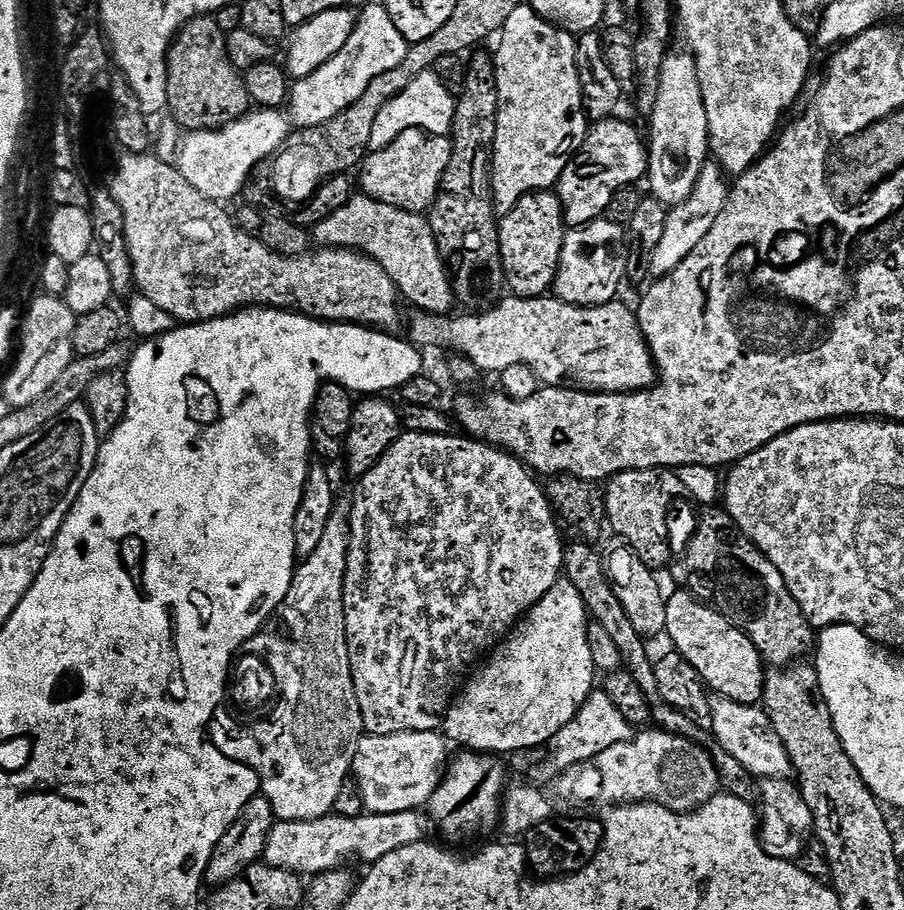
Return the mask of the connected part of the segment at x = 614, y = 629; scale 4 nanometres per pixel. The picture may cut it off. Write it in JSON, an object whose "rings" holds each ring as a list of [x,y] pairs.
{"rings":[[[584,540],[578,542],[569,541],[565,545],[564,550],[564,574],[571,582],[575,589],[582,596],[585,606],[591,619],[605,627],[606,634],[609,634],[614,648],[619,651],[621,661],[625,664],[626,672],[628,672],[643,696],[648,699],[648,704],[652,707],[652,720],[657,729],[661,732],[673,732],[679,736],[685,736],[691,740],[695,740],[698,744],[703,744],[707,748],[708,753],[712,756],[718,774],[720,775],[723,787],[727,789],[731,795],[738,797],[740,800],[749,802],[755,801],[758,796],[758,784],[752,773],[748,772],[742,766],[742,762],[738,762],[738,758],[734,758],[734,754],[730,754],[720,744],[716,743],[716,738],[712,734],[711,727],[704,728],[699,719],[695,716],[689,716],[686,712],[679,712],[674,706],[670,706],[658,694],[658,686],[656,685],[656,665],[650,658],[648,650],[645,646],[645,637],[640,636],[634,624],[630,621],[630,616],[622,607],[622,602],[618,599],[616,592],[613,590],[612,583],[609,581],[607,574],[607,565],[605,564],[603,555],[601,556],[593,549],[591,543]]]}

